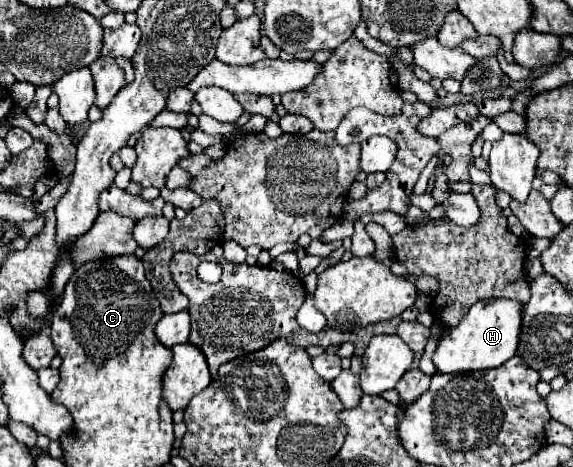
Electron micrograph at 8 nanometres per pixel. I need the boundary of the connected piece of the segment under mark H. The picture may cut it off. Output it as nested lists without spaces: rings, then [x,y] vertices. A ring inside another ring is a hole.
[[[505,299],[479,301],[469,309],[469,313],[461,319],[457,327],[451,327],[443,333],[431,361],[439,373],[493,369],[517,353],[519,333],[521,333],[521,305]]]

